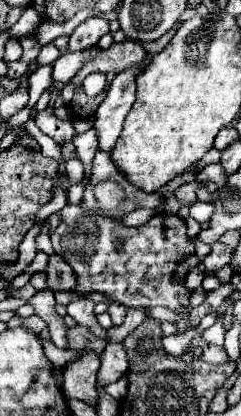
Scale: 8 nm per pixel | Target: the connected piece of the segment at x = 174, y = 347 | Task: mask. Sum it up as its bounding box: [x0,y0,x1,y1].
[162,327,197,356]

